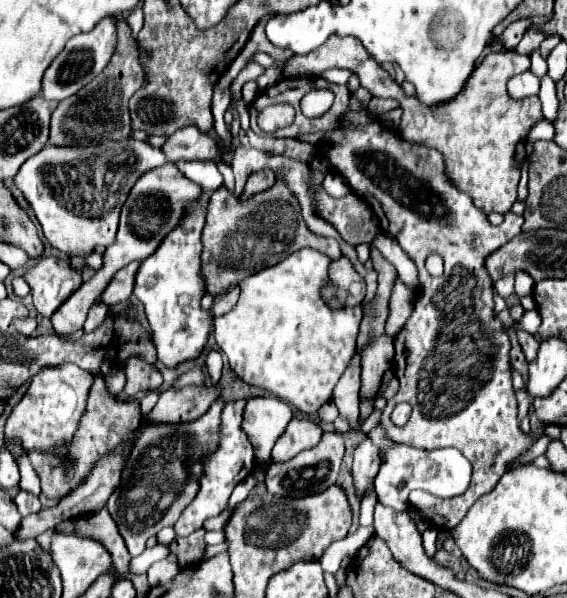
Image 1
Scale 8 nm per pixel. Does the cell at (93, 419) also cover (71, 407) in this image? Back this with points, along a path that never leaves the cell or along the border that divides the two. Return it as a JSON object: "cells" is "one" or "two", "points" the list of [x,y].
{"cells":"two","points":[[65,449],[73,442],[74,436],[77,434],[81,417],[85,414],[87,408],[89,391],[93,386],[95,375]]}

